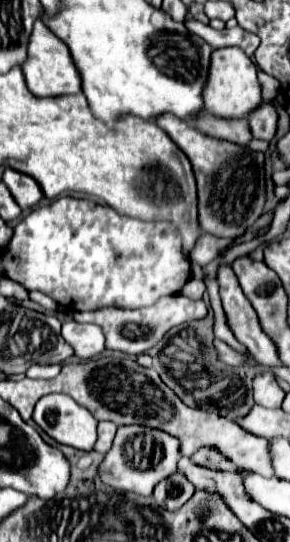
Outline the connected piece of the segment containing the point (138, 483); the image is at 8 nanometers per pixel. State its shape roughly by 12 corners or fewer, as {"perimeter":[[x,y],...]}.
{"perimeter":[[120,426],[102,482],[150,496],[176,472],[178,438]]}

